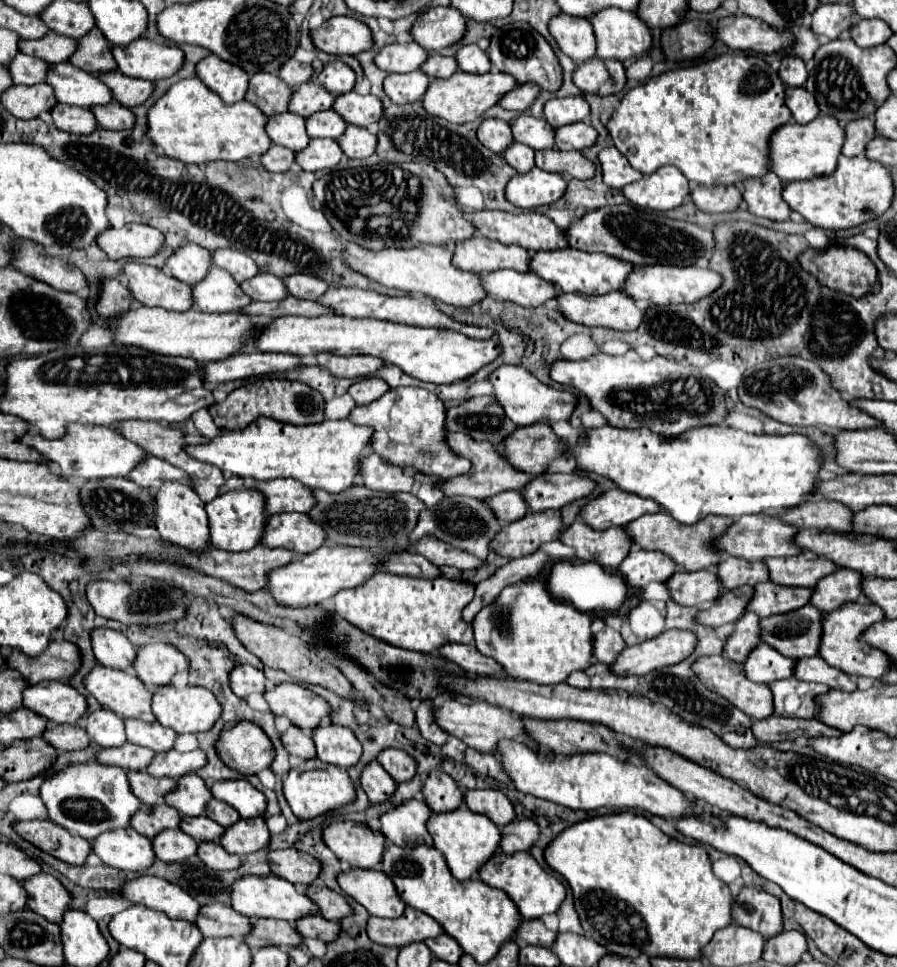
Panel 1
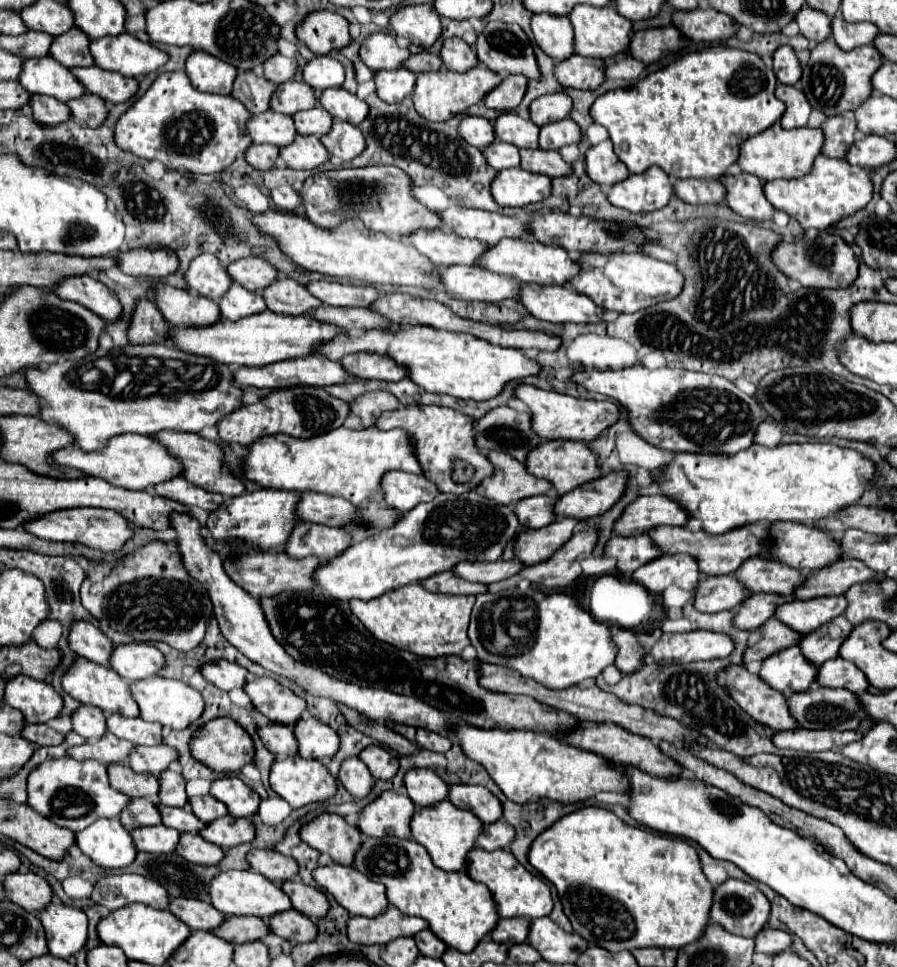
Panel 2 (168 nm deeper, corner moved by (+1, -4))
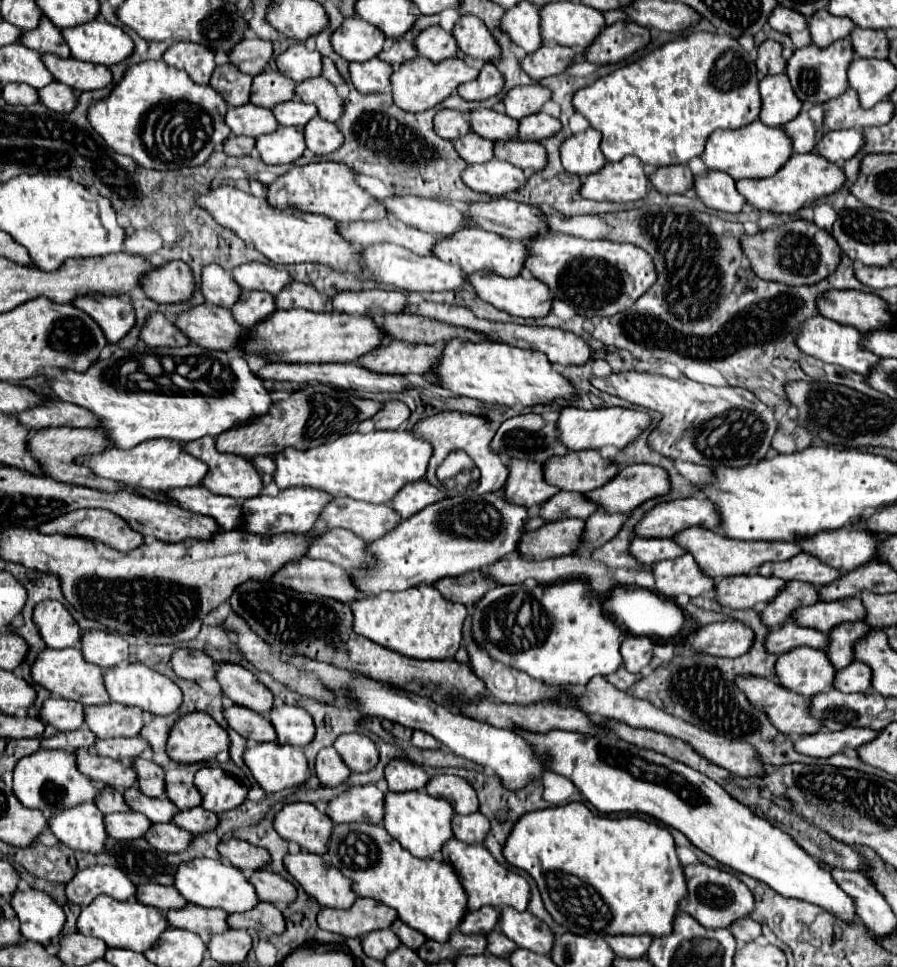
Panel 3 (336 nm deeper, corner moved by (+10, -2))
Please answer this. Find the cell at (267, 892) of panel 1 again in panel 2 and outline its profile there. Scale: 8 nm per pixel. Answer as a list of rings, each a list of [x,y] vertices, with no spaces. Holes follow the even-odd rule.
[[[225,871],[225,873],[217,875],[211,881],[209,895],[211,895],[213,907],[223,911],[227,917],[231,917],[231,915],[253,915],[253,917],[269,921],[271,915],[277,915],[281,911],[291,909],[291,901],[287,899],[287,895],[283,895],[283,889],[279,885],[271,883],[267,877],[255,873],[255,871]]]

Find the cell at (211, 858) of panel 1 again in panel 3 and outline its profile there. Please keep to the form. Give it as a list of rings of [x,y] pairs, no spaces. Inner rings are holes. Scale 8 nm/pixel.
[[[152,823],[150,833],[146,833],[144,839],[158,851],[178,853],[190,845],[192,835],[174,823]]]

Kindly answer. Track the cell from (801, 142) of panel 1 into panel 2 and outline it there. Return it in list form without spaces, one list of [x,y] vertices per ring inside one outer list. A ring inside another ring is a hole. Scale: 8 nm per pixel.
[[[775,123],[767,131],[747,139],[741,145],[739,155],[739,167],[745,173],[751,173],[759,177],[763,183],[775,181],[775,179],[799,179],[807,173],[811,173],[813,161],[819,157],[823,147],[823,129],[783,129],[781,123]]]

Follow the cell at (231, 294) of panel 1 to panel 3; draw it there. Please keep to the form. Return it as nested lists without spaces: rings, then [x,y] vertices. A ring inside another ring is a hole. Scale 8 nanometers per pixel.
[[[242,291],[242,299],[234,305],[232,315],[240,325],[254,327],[276,311],[274,295],[266,291]]]

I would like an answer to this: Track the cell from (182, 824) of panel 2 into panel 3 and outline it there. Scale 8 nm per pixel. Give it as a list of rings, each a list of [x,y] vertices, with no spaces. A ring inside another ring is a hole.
[[[130,787],[122,793],[132,811],[146,815],[152,823],[170,823],[178,813],[178,807],[168,797],[146,797],[140,789]]]

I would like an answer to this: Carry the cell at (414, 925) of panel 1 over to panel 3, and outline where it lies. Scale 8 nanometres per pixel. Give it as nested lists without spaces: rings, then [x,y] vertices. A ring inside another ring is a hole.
[[[356,899],[350,909],[328,909],[318,911],[318,927],[344,937],[364,937],[370,931],[386,929],[398,917],[396,909],[376,903],[374,899]]]

